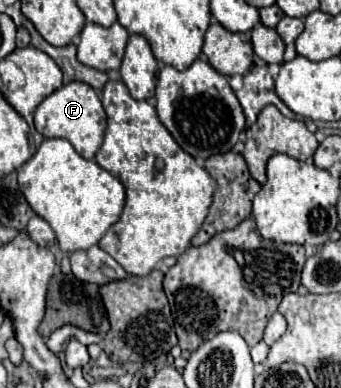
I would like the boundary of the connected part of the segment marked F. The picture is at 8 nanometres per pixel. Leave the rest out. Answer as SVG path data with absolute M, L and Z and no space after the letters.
M70 83L54 91L50 97L46 97L34 111L34 125L36 131L42 133L46 139L62 137L72 143L78 155L84 155L86 159L94 159L96 151L100 149L104 141L106 131L106 113L100 103L100 97L96 91L86 83Z

